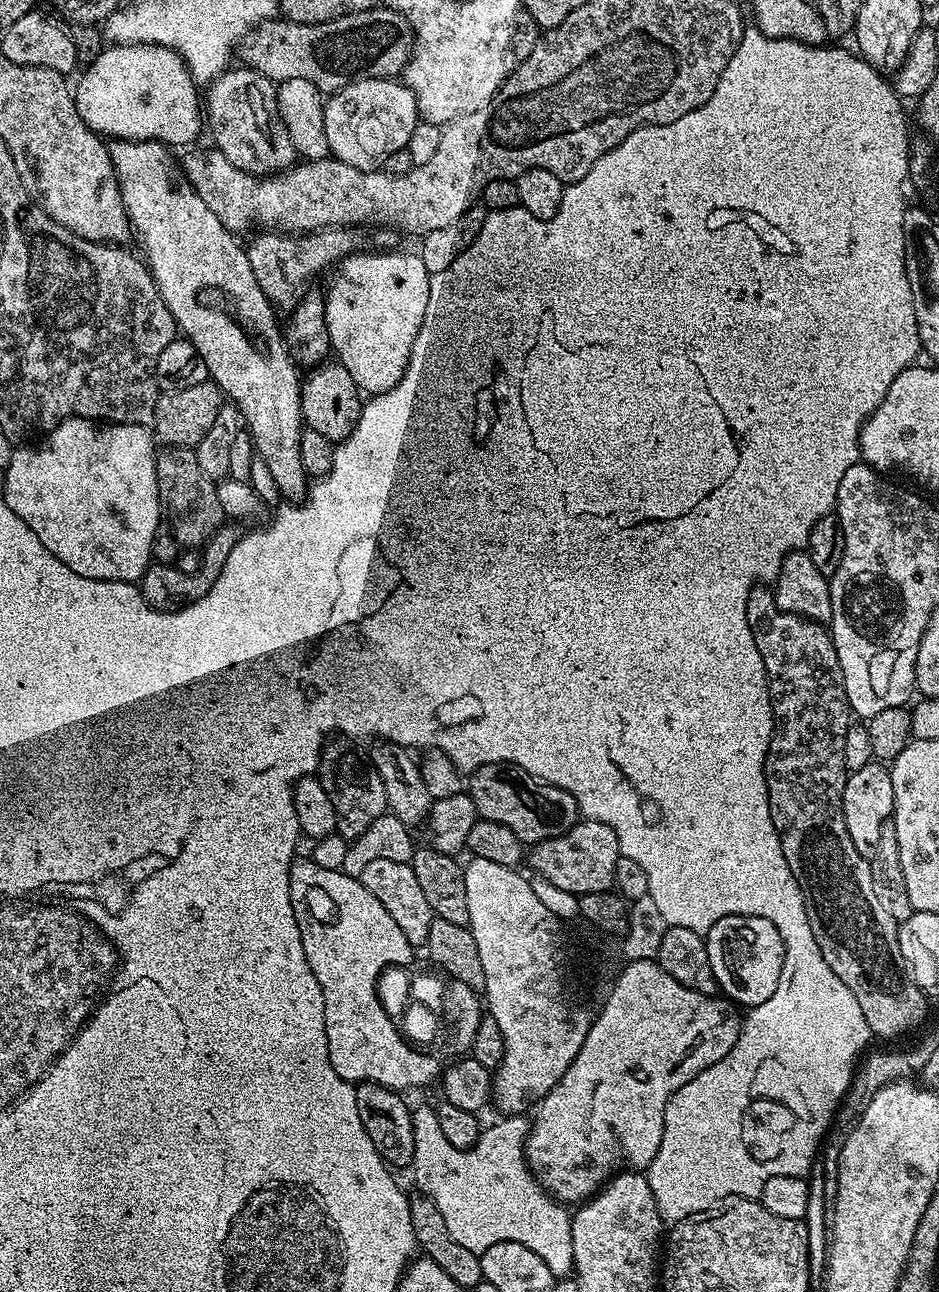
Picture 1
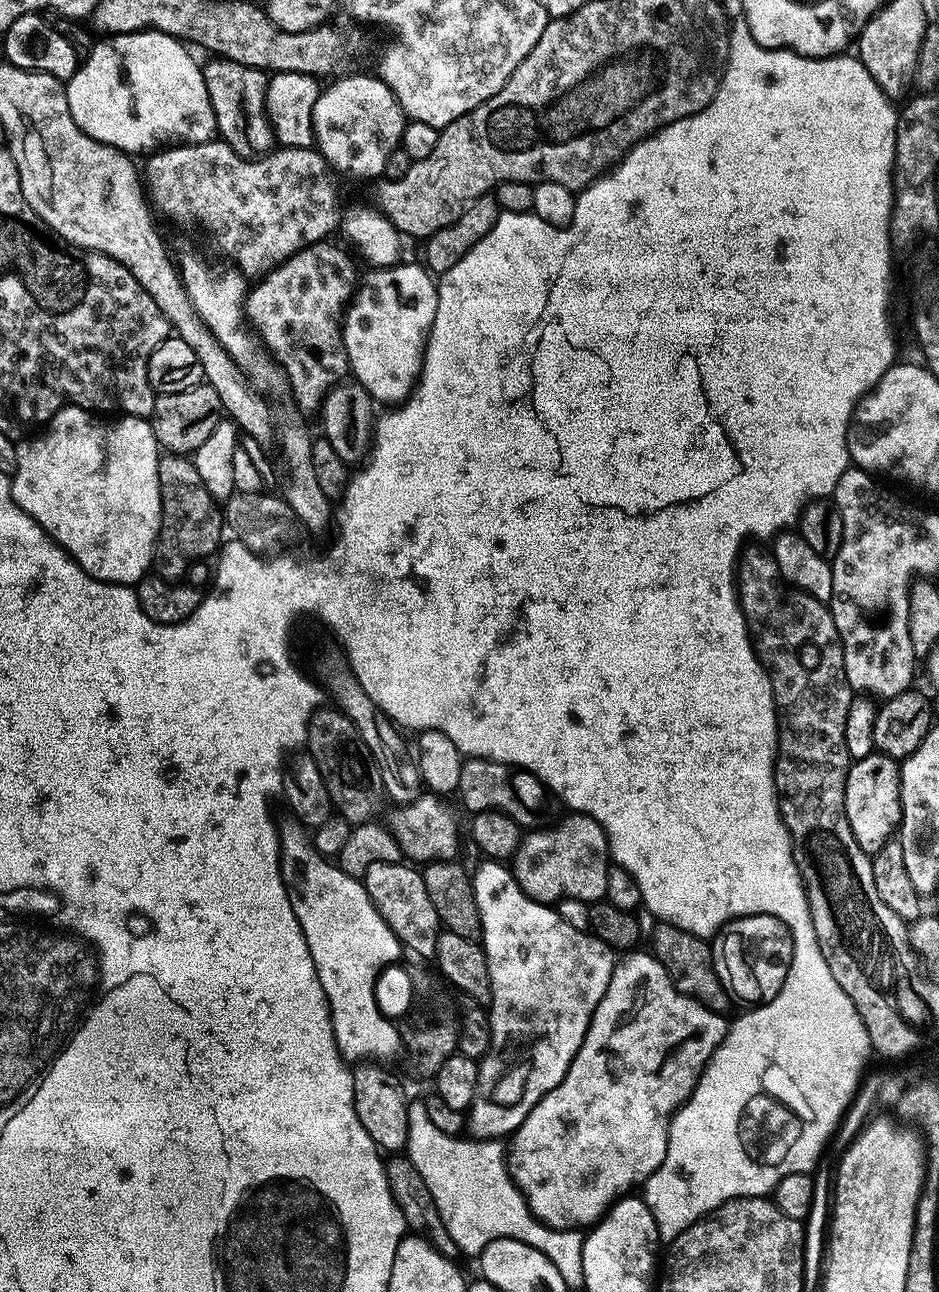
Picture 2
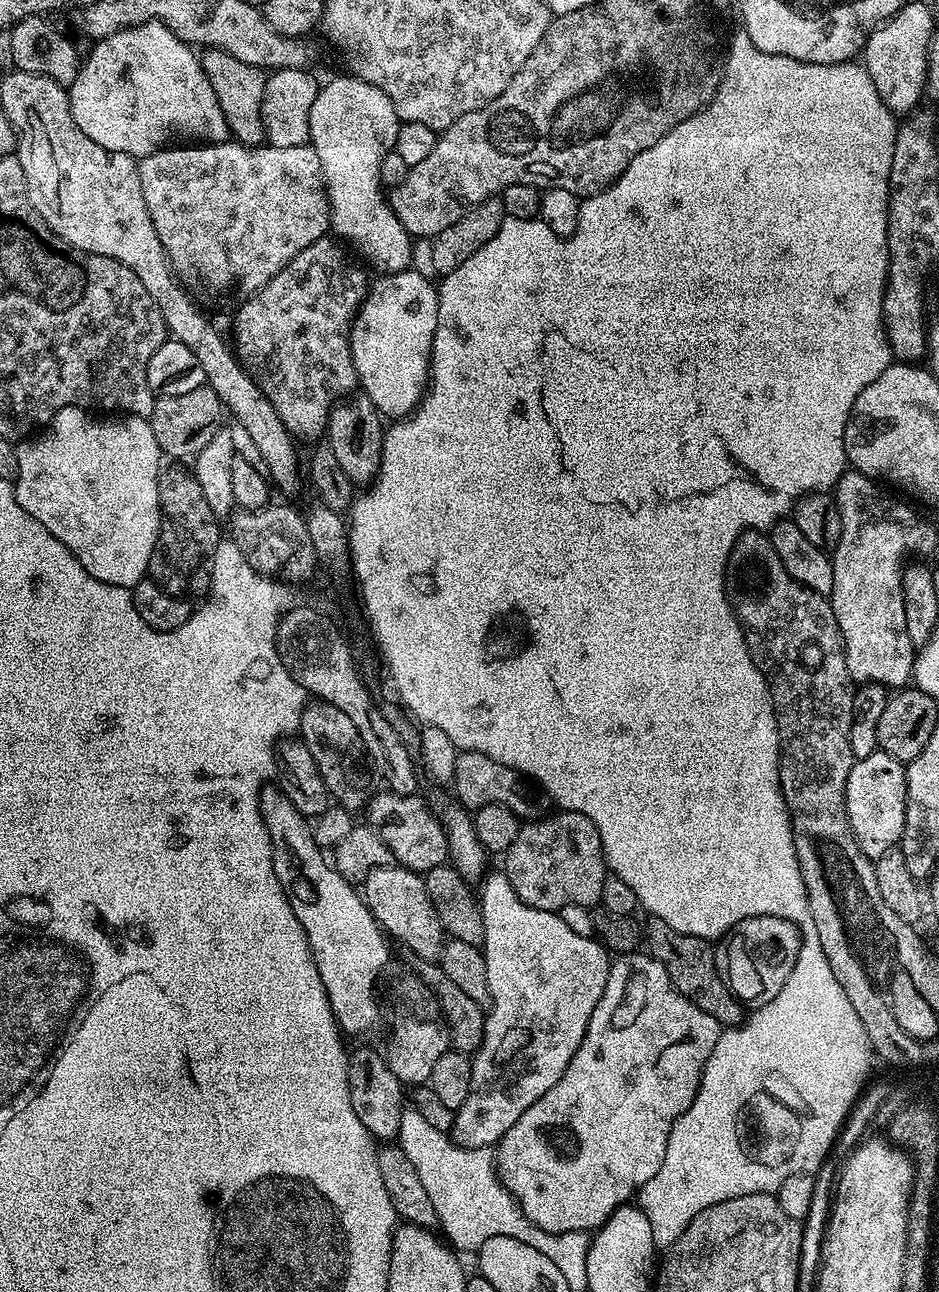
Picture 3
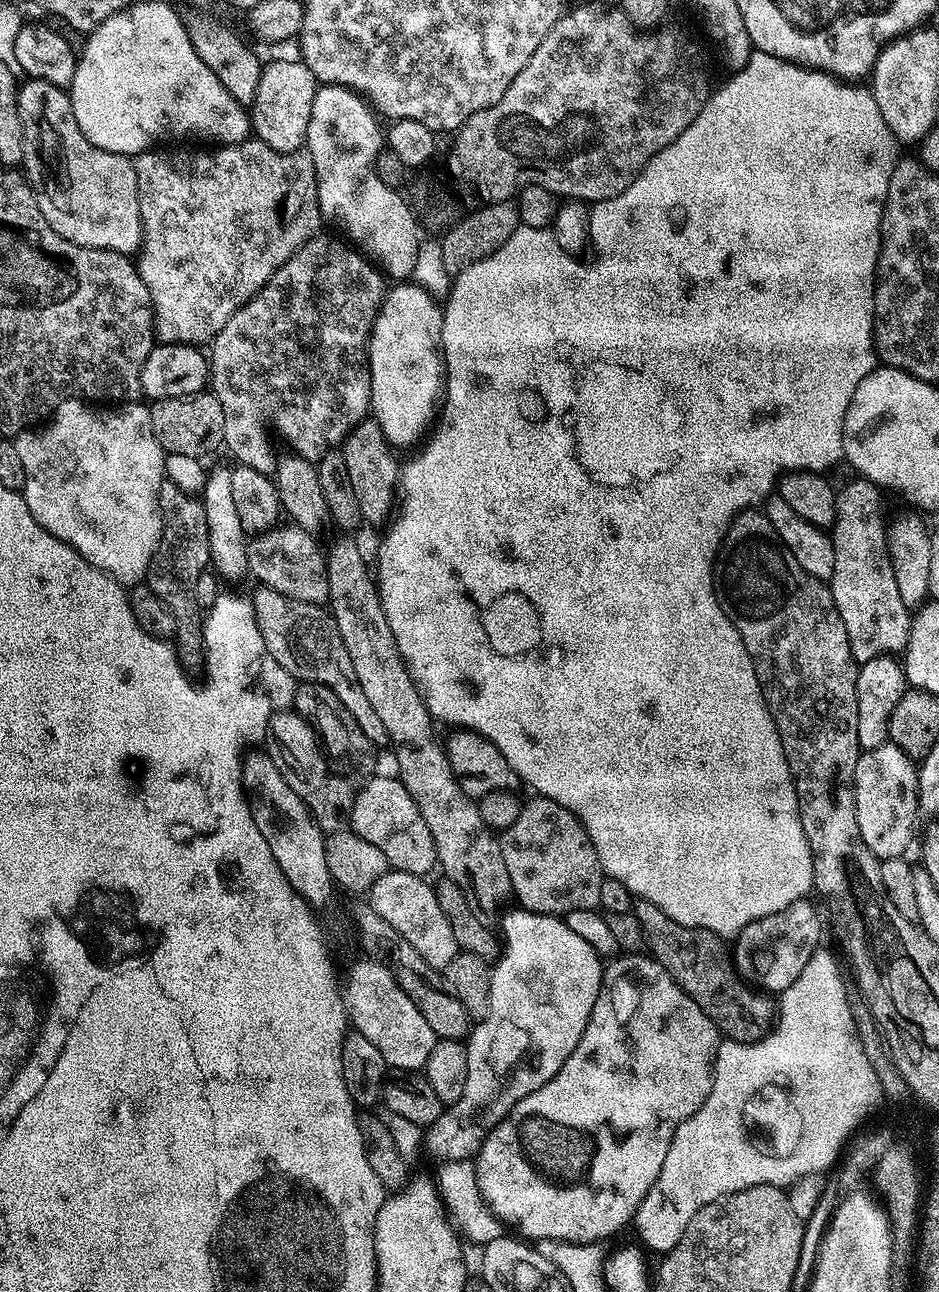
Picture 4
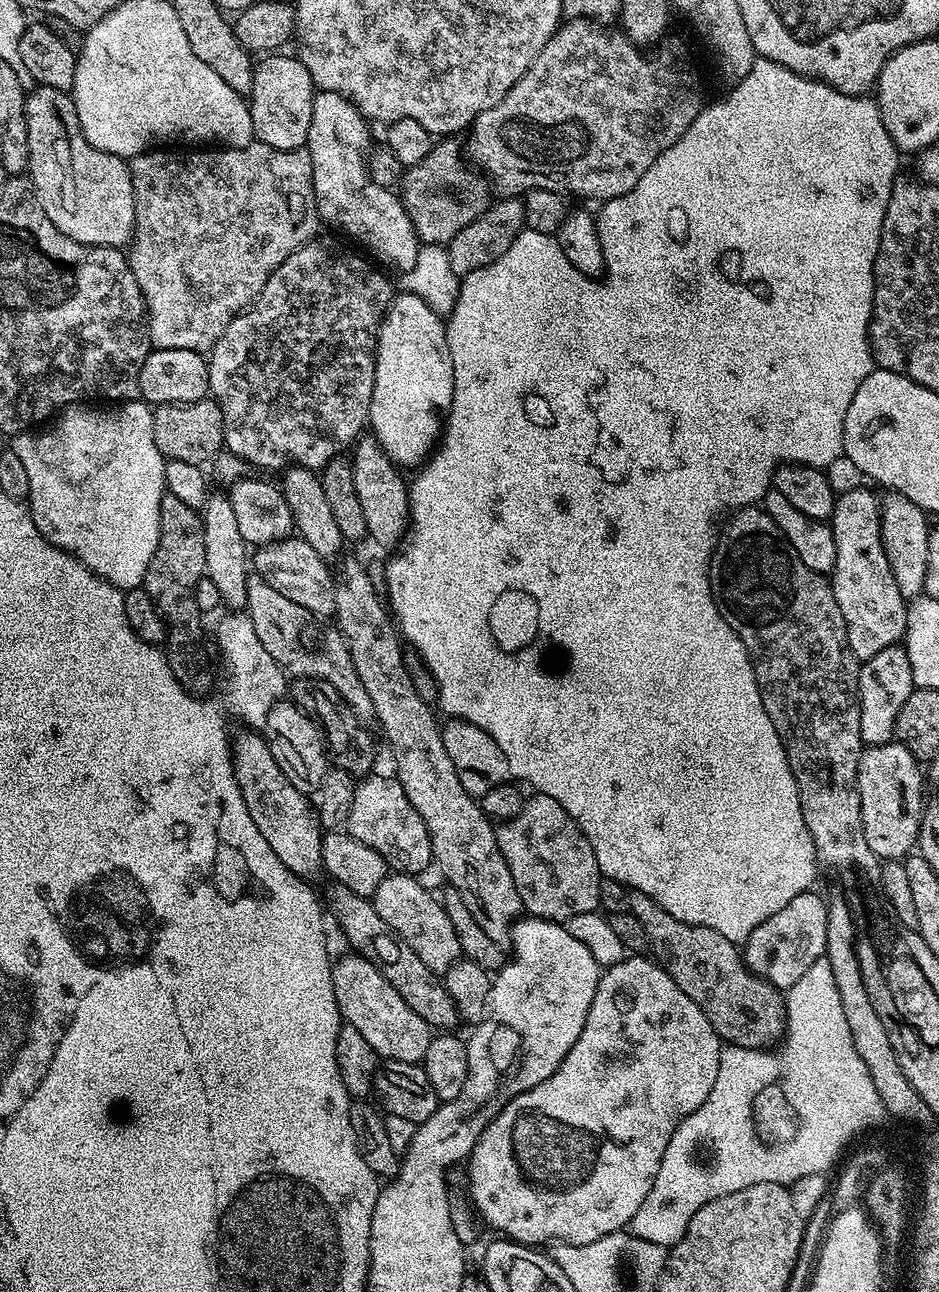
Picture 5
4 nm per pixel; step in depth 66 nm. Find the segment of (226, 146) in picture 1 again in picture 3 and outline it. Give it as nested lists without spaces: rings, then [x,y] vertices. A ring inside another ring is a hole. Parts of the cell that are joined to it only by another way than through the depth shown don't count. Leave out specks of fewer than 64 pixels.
[[[217,48],[207,49],[200,56],[206,78],[214,90],[218,106],[228,123],[231,139],[245,146],[260,146],[265,143],[264,123],[262,122],[262,94],[264,93],[265,73],[246,62],[238,62],[230,54]]]

